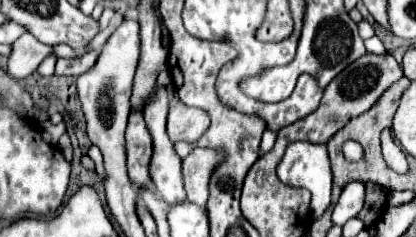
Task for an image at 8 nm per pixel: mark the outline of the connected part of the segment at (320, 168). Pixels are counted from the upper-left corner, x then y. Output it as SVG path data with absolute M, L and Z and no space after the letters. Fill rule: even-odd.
M294 142L286 148L282 162L278 164L278 178L288 186L308 188L312 192L312 214L322 216L330 204L330 188L332 188L332 172L326 144L312 142Z

